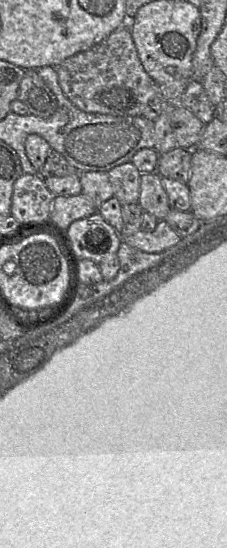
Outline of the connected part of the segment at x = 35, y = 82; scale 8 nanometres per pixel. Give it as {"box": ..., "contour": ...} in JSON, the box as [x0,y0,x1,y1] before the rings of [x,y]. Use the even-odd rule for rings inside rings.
{"box":[18,69,57,118],"contour":[[[25,69],[20,82],[18,99],[29,109],[29,113],[48,118],[57,109],[57,98],[46,82],[38,75],[36,69]]]}

